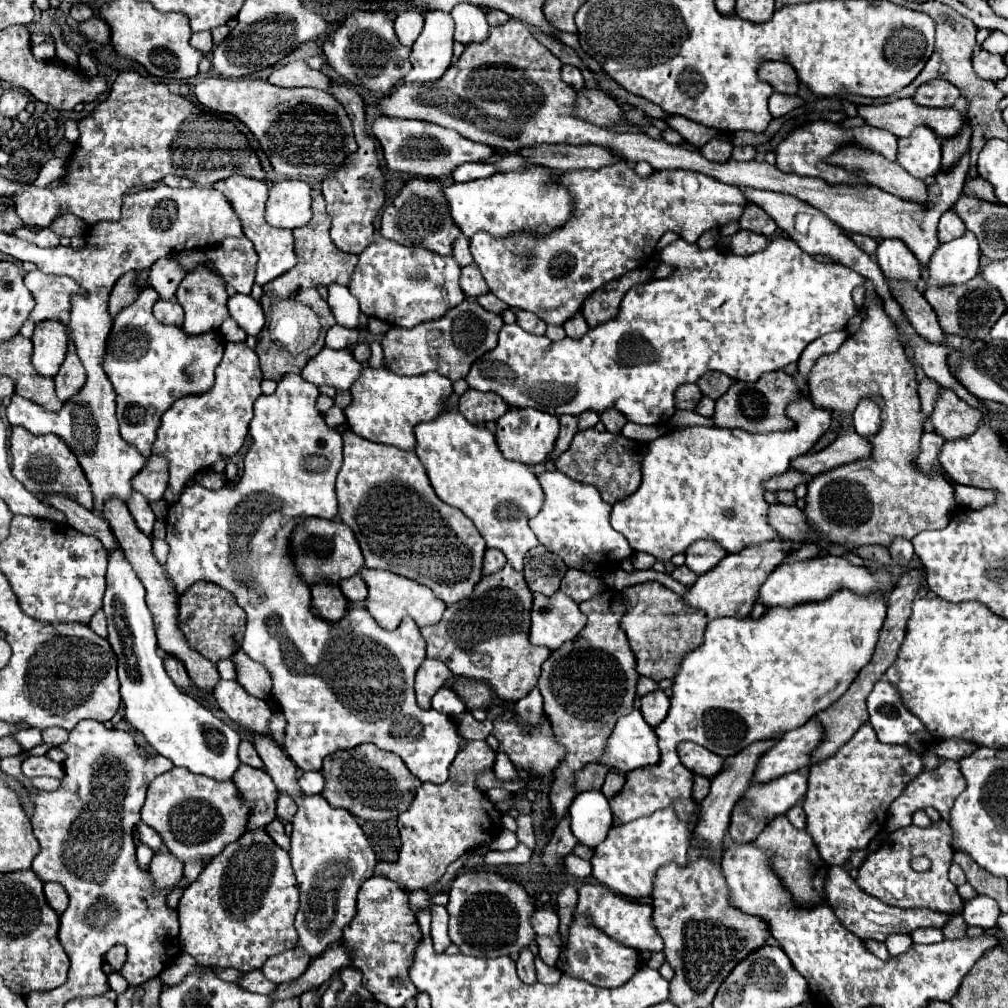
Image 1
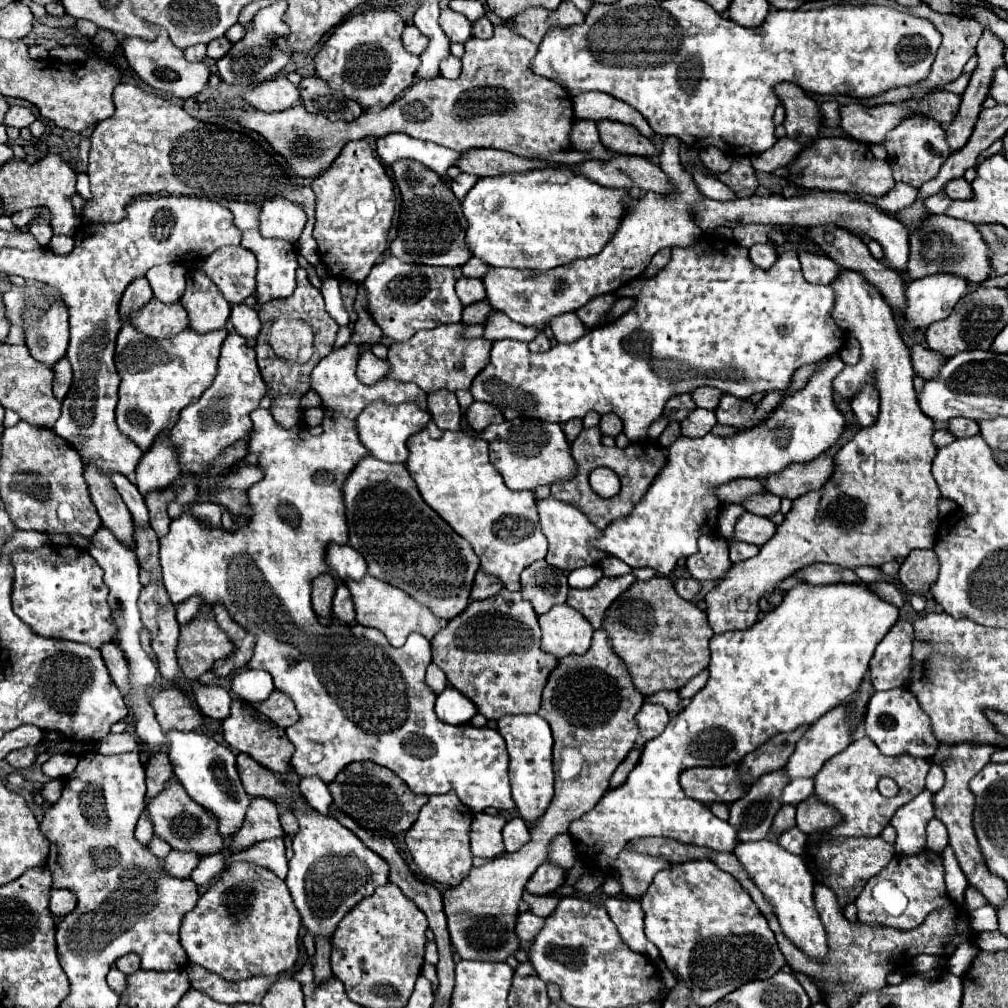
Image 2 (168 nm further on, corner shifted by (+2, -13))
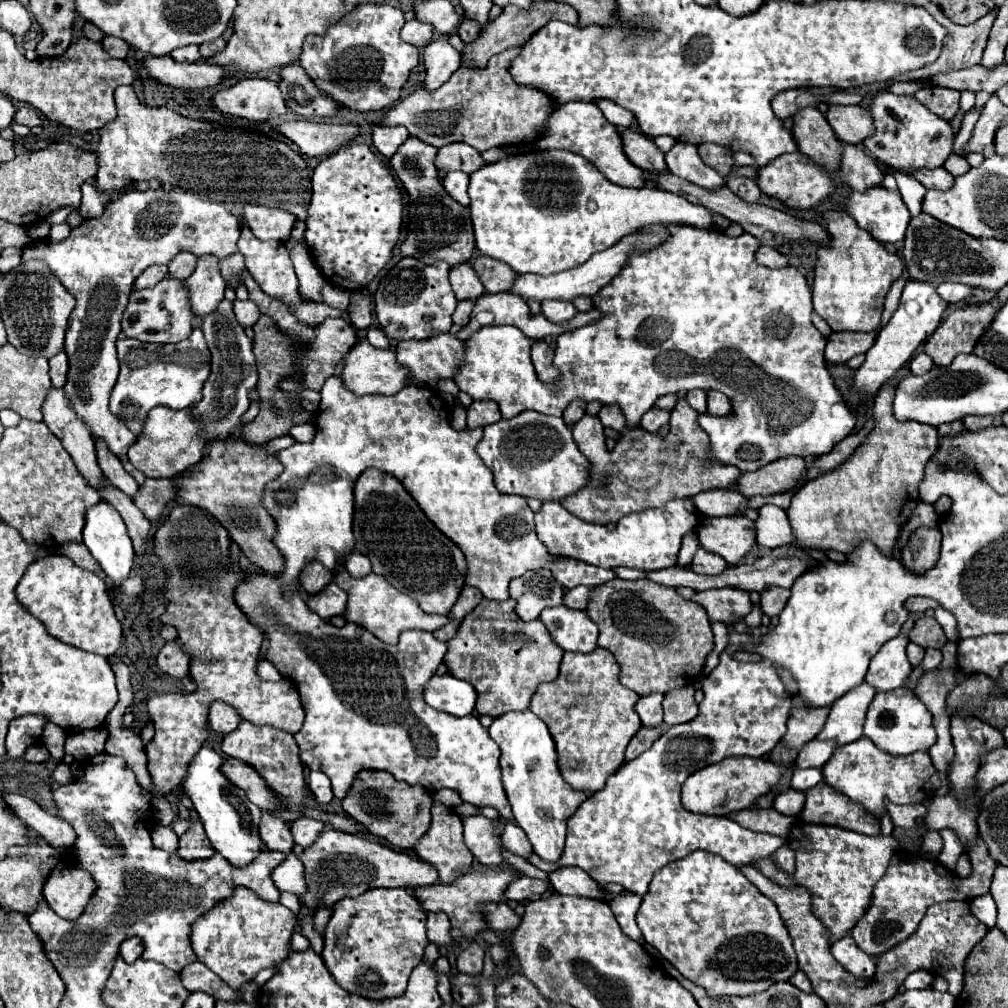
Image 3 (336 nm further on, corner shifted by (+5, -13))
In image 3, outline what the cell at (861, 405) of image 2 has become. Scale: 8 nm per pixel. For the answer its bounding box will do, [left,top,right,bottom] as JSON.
[854,281,948,395]

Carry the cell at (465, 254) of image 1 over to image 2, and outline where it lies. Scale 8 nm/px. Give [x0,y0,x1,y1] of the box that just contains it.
[461,257,487,279]

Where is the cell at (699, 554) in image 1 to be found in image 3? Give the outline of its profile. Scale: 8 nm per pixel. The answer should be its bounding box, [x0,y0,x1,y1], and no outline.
[690,547,728,575]

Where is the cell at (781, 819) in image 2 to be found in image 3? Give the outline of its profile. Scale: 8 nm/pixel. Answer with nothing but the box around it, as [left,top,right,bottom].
[774,789,804,817]

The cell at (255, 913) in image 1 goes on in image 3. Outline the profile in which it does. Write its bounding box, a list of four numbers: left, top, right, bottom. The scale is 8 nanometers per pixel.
[192,887,294,991]

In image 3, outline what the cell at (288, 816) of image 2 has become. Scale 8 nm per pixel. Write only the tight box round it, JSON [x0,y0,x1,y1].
[290,817,324,847]

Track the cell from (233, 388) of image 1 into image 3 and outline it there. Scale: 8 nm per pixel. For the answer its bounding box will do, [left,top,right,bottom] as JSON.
[192,299,258,441]

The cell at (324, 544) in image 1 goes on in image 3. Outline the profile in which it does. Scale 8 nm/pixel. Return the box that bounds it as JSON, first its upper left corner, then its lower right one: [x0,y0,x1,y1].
[346,553,372,577]

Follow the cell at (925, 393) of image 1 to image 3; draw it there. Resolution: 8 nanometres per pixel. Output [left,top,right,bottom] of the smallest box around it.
[909,352,935,375]

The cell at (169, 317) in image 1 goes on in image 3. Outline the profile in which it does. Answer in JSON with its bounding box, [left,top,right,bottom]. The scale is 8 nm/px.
[122,277,194,343]

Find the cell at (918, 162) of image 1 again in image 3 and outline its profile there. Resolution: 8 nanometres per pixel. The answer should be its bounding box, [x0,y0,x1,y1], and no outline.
[862,91,954,171]

